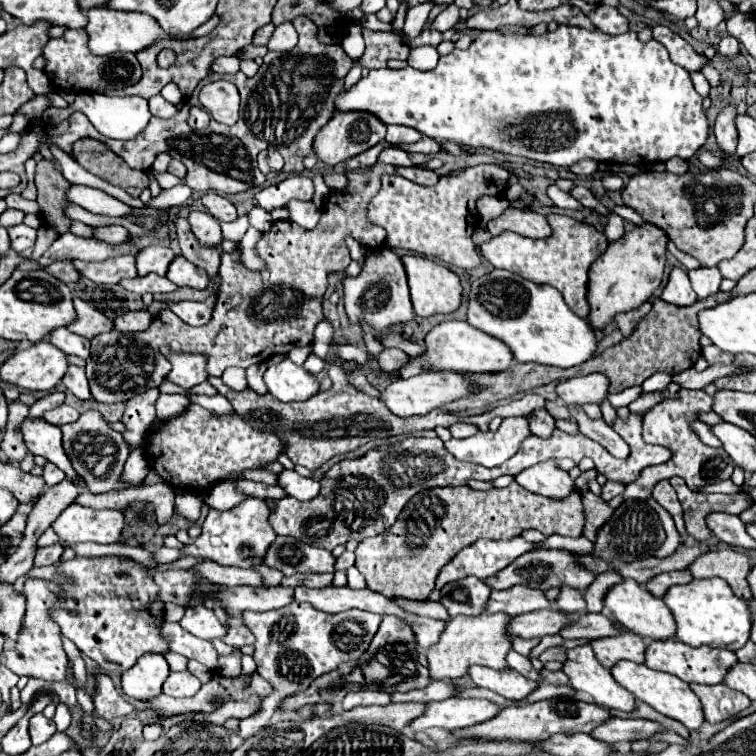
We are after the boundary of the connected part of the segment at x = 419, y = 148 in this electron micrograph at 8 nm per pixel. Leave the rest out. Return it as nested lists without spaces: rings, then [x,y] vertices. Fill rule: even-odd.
[[[422,138],[416,144],[408,144],[408,146],[398,146],[406,152],[420,152],[420,154],[438,154],[442,150],[442,146],[438,142],[434,142],[432,138]]]

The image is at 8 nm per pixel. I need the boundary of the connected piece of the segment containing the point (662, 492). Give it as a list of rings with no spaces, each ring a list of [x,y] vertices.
[[[658,482],[658,484],[654,486],[654,490],[652,490],[652,498],[672,514],[675,526],[678,532],[680,532],[682,544],[686,544],[688,534],[686,534],[686,528],[684,528],[683,509],[680,502],[678,502],[678,498],[676,498],[674,488],[670,486],[670,482]]]

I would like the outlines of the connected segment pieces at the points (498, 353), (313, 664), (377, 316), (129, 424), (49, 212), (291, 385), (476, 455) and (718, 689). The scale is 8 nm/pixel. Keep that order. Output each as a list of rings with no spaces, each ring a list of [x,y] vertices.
[[[442,322],[430,330],[426,336],[426,354],[410,360],[406,366],[400,368],[402,378],[416,376],[426,370],[454,370],[454,372],[502,372],[508,370],[514,356],[510,348],[494,336],[476,330],[468,322]]]
[[[300,602],[280,610],[244,612],[244,624],[256,636],[252,658],[256,660],[260,676],[272,686],[272,694],[264,698],[262,710],[258,714],[272,718],[284,698],[304,692],[318,676],[336,670],[338,664],[360,658],[368,650],[380,620],[382,618],[372,612],[350,610],[326,614]]]
[[[368,256],[366,266],[356,278],[344,278],[344,306],[350,322],[358,324],[366,320],[378,334],[394,324],[404,324],[414,318],[412,302],[408,294],[408,278],[400,256]]]
[[[152,388],[126,402],[126,412],[122,416],[122,424],[126,426],[126,430],[122,432],[122,436],[130,450],[136,450],[140,446],[140,442],[144,440],[152,422],[156,420],[154,402],[156,402],[158,394],[160,394],[160,390]]]
[[[40,160],[36,166],[36,188],[38,188],[38,204],[42,206],[42,222],[58,228],[60,234],[68,232],[70,220],[64,216],[66,190],[70,182],[54,170],[52,162]]]
[[[290,358],[282,360],[276,366],[270,366],[264,374],[264,380],[270,394],[280,402],[308,400],[320,390],[316,376],[310,374],[304,366],[294,364]]]
[[[508,417],[503,419],[496,434],[478,432],[466,440],[452,438],[446,442],[446,450],[458,460],[494,468],[506,462],[508,458],[512,458],[512,454],[516,454],[516,450],[520,448],[520,442],[528,434],[530,434],[530,428],[525,417]]]
[[[690,684],[692,692],[700,698],[704,706],[704,716],[710,724],[734,718],[738,712],[750,706],[750,698],[742,692],[736,692],[728,688],[726,684],[716,686],[702,686],[702,684]]]

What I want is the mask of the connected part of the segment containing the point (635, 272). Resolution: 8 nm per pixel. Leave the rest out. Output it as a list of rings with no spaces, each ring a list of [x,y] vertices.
[[[654,224],[634,226],[620,240],[610,242],[608,250],[590,268],[588,320],[592,328],[606,326],[610,320],[614,320],[618,312],[628,312],[652,296],[652,292],[662,282],[666,266],[666,244],[668,244],[666,232]]]

